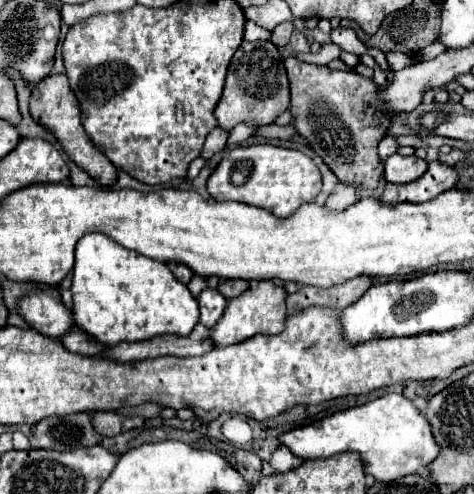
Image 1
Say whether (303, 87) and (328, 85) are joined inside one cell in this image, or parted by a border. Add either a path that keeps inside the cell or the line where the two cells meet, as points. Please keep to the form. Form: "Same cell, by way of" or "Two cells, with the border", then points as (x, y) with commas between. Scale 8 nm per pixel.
Same cell, by way of (315, 88)

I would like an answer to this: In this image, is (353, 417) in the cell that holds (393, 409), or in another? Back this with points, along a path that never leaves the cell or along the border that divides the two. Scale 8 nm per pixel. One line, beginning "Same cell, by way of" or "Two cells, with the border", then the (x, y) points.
Same cell, by way of (378, 425)

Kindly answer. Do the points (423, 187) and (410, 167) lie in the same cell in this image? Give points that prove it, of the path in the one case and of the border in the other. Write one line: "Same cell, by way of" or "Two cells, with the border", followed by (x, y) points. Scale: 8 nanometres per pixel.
Two cells, with the border (387, 182), (392, 184), (414, 182), (414, 180), (418, 180), (418, 178), (421, 178), (426, 173), (429, 163)

